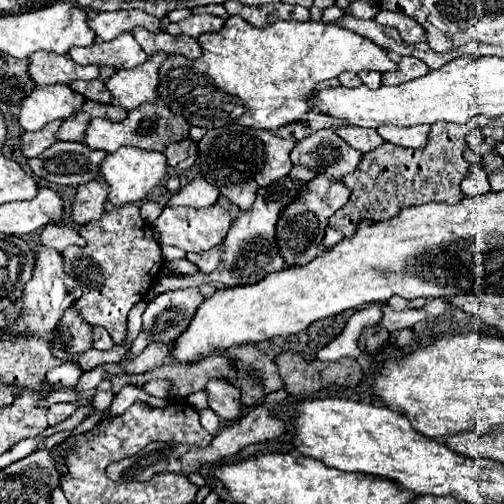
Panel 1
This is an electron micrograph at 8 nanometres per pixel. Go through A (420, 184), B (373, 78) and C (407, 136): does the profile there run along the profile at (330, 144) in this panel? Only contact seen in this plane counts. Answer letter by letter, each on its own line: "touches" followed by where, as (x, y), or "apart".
A: touches (355, 169)
B: apart
C: apart

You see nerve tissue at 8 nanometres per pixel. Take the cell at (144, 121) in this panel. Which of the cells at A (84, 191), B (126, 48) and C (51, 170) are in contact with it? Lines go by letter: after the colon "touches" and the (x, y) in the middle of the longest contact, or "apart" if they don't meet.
A: apart
B: apart
C: touches (94, 148)

